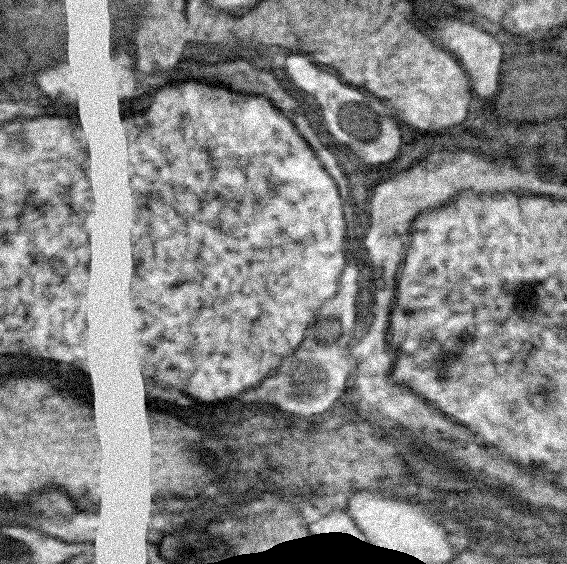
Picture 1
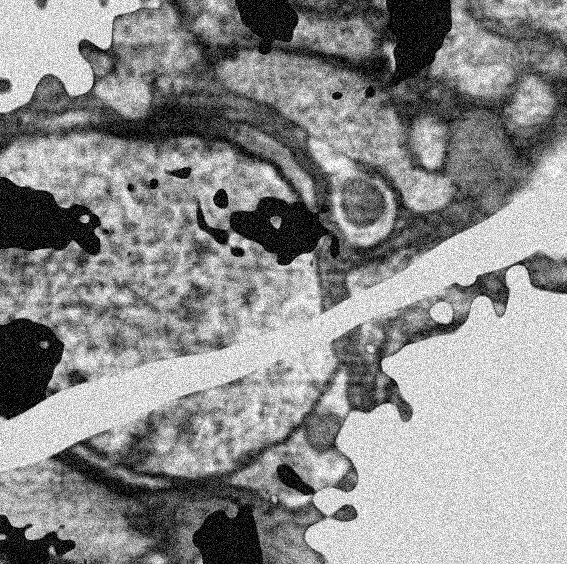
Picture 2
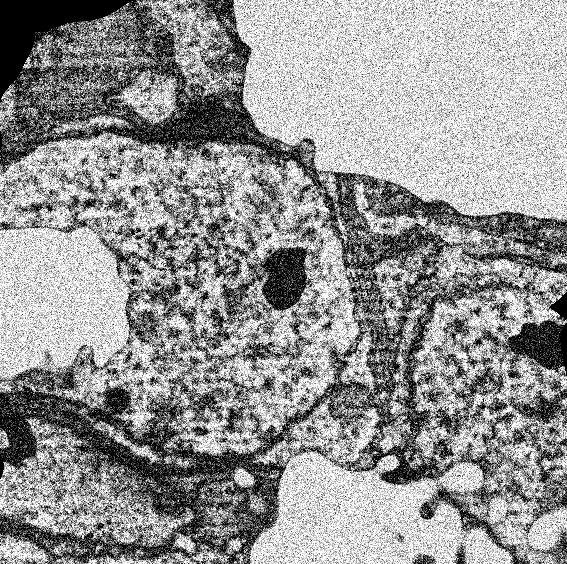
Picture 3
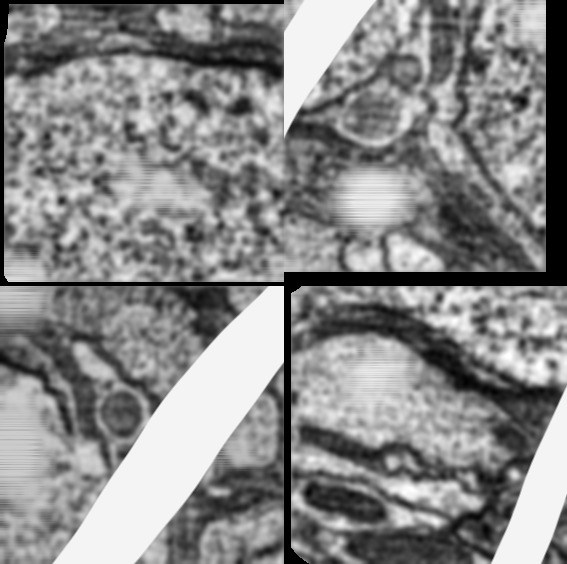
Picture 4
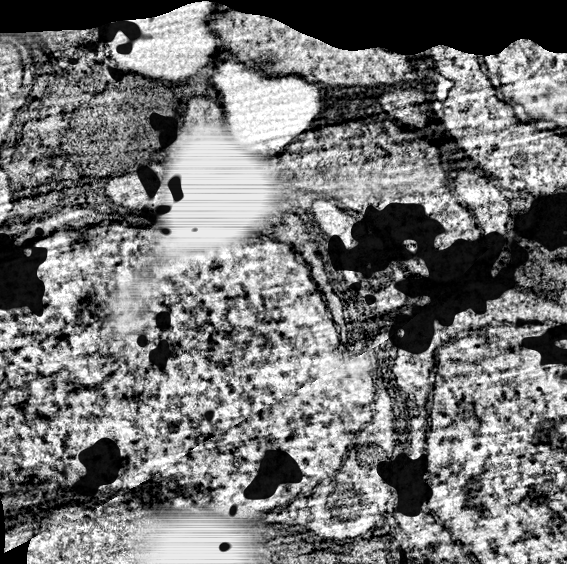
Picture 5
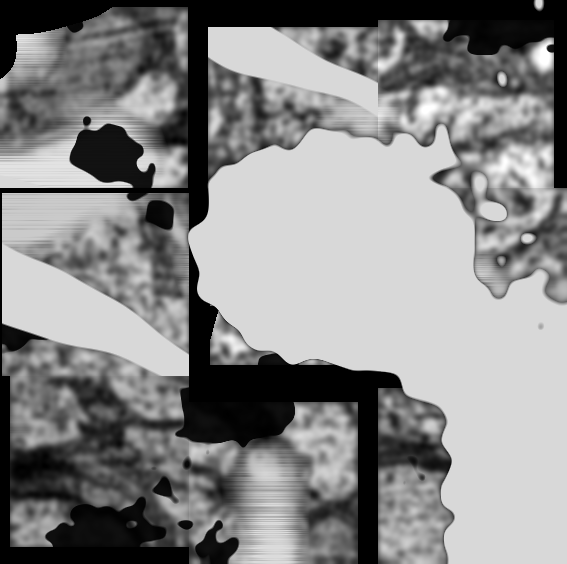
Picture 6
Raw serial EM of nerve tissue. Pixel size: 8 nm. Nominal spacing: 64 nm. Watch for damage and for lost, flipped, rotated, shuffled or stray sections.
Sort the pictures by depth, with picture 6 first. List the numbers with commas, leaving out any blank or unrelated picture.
6, 3, 2, 4, 1, 5

